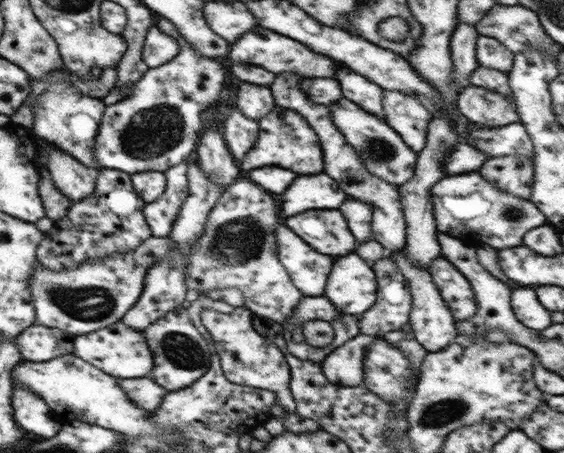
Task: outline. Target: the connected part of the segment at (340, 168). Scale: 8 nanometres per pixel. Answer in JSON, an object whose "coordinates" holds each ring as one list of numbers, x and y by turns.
{"coordinates":[[280,79,276,81,276,85,270,89,274,95,274,101,286,109,294,109,298,111,308,123,310,127,318,133,320,137,320,145,324,151,324,173,328,173,334,181,338,181,338,185,352,195,354,199,368,203,372,207,372,237,376,239,380,245,383,245,390,251,400,250,406,245,406,220,402,202,400,199,399,188,396,185,384,181,382,178,376,177,362,164,360,156,356,154,356,150,344,140,344,134,333,125,330,108,325,105,312,103,308,99,308,95,302,93,300,87,284,87,280,83]]}

